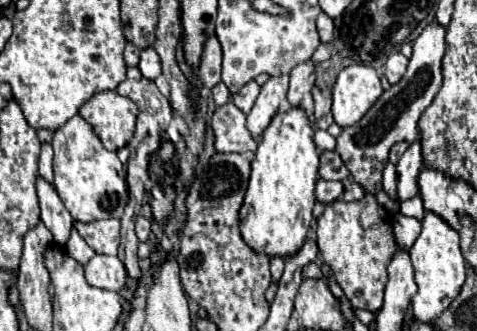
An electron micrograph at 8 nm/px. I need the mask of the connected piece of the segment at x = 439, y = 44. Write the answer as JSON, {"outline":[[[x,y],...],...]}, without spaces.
{"outline":[[[435,21],[429,23],[413,41],[413,55],[409,59],[407,73],[401,77],[401,81],[391,85],[377,99],[377,105],[373,105],[373,109],[369,109],[369,113],[365,113],[365,117],[357,125],[345,127],[337,137],[337,155],[345,161],[345,167],[351,171],[353,181],[363,185],[367,193],[375,195],[383,189],[381,171],[387,163],[391,145],[403,139],[419,137],[417,121],[441,89],[441,59],[445,53],[445,31],[447,29],[443,25],[437,25]]]}

